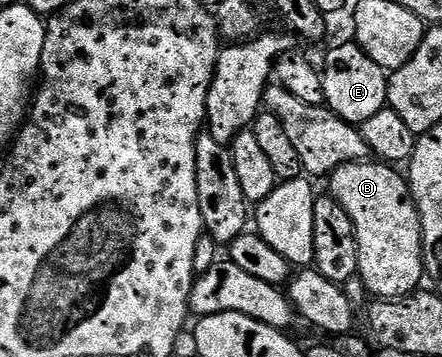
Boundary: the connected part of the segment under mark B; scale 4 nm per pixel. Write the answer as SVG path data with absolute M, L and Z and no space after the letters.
M364 161L346 163L332 171L329 176L331 188L329 194L349 213L357 237L359 250L359 276L367 286L368 292L380 300L402 299L404 295L420 290L422 279L425 279L423 265L423 230L419 220L419 210L406 178L398 175L394 166L382 161Z

